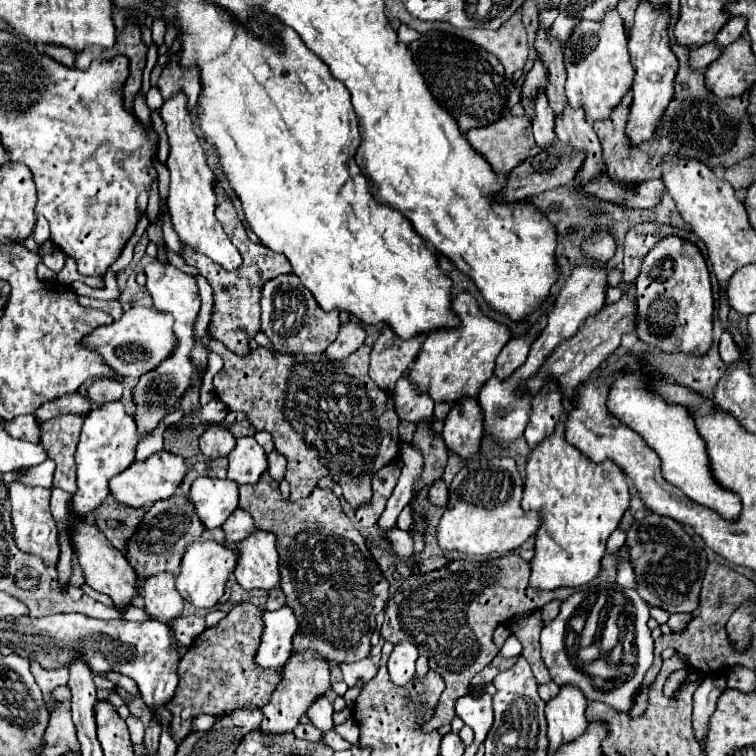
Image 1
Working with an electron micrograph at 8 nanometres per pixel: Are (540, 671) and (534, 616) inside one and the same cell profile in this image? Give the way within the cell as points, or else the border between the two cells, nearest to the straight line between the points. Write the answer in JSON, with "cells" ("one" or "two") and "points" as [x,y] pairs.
{"cells":"one","points":[[530,655]]}

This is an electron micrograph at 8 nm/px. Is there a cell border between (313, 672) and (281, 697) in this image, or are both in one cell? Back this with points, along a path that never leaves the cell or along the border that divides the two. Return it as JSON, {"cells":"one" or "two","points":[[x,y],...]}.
{"cells":"one","points":[[296,681]]}

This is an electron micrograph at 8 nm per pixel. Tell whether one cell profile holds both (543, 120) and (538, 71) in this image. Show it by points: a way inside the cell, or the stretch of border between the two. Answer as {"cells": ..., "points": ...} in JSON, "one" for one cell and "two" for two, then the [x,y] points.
{"cells":"two","points":[[532,120],[533,112],[531,97],[533,97],[534,94],[538,92],[539,89],[545,90]]}

